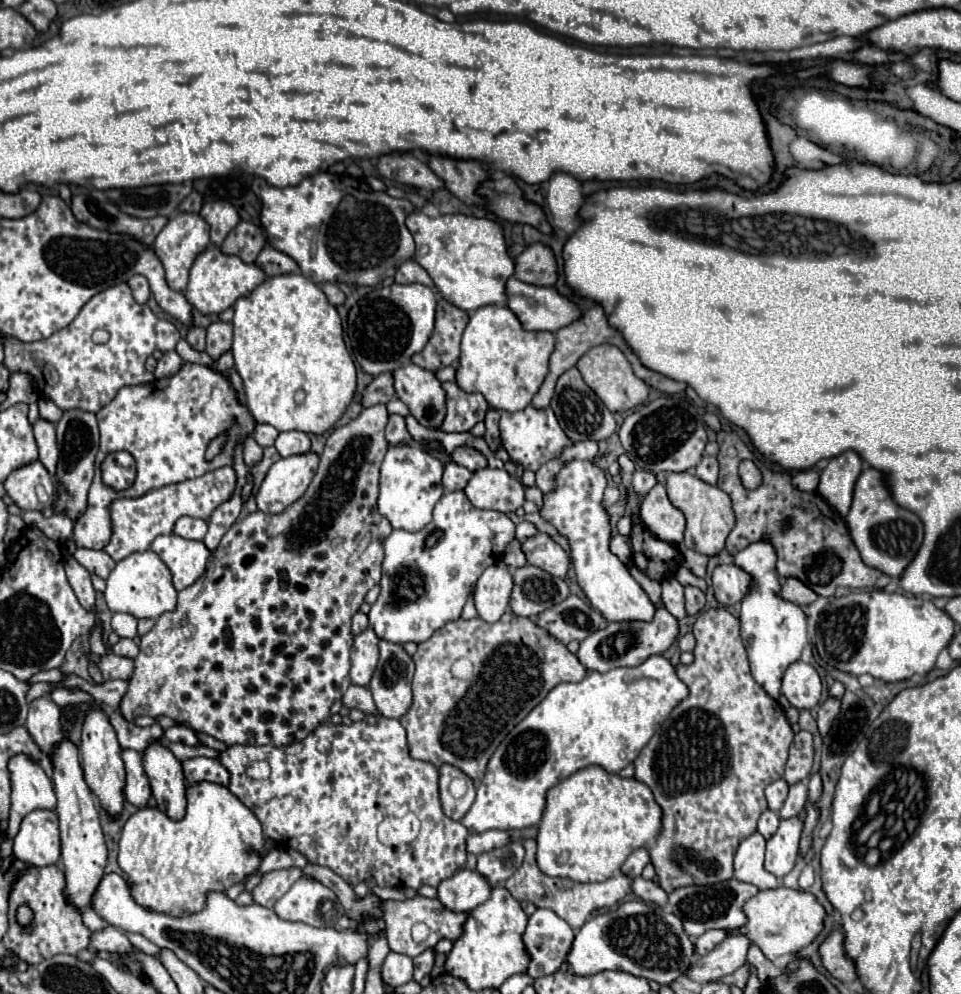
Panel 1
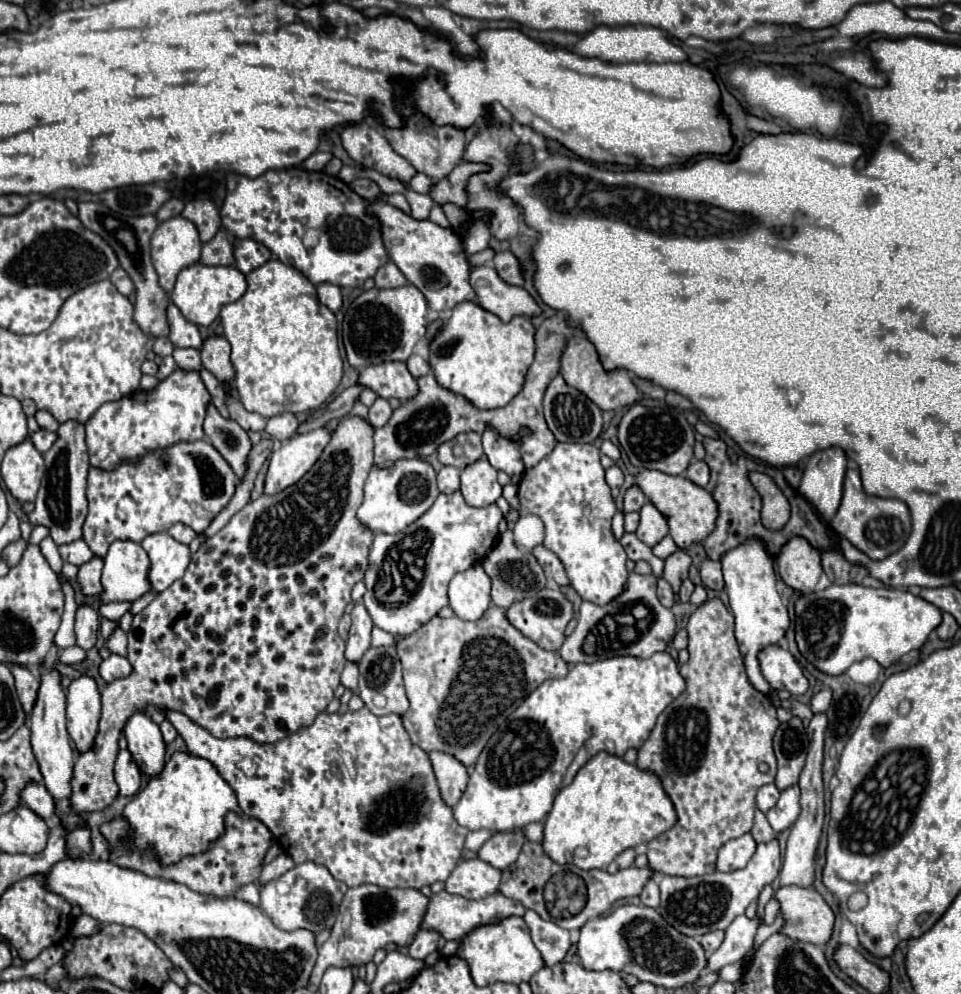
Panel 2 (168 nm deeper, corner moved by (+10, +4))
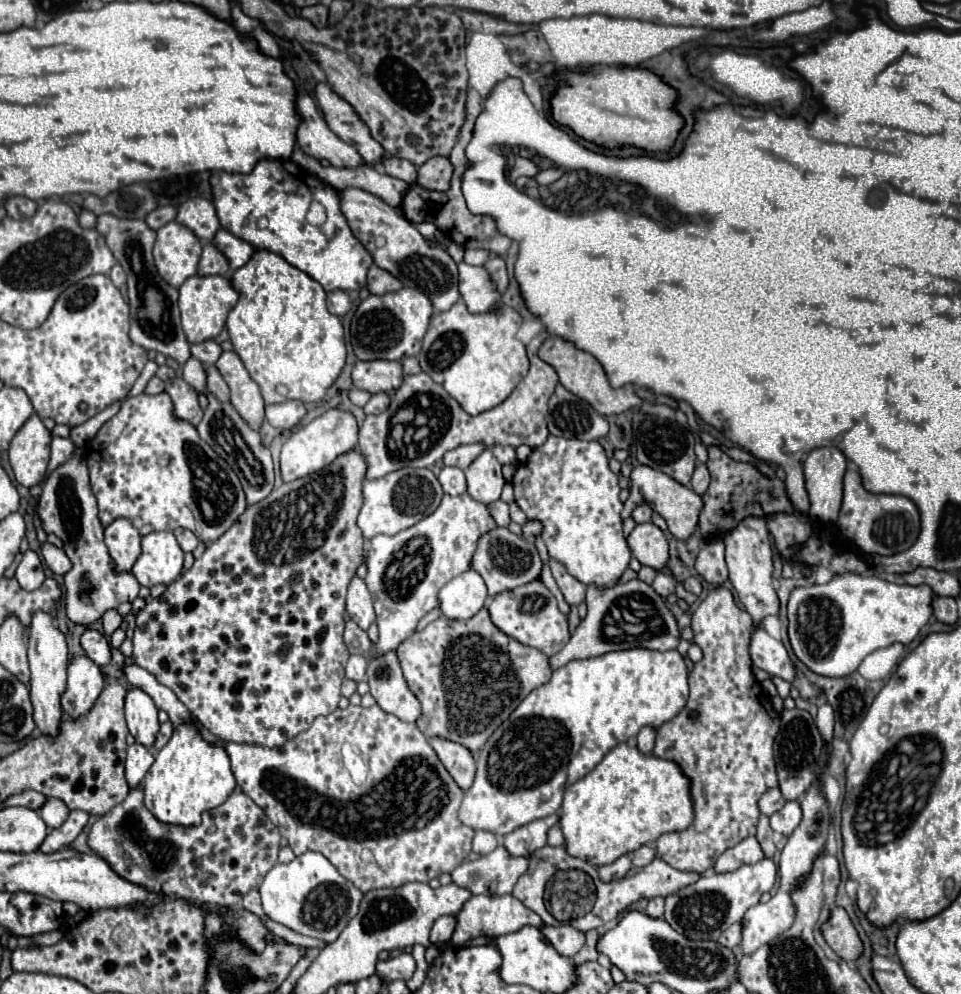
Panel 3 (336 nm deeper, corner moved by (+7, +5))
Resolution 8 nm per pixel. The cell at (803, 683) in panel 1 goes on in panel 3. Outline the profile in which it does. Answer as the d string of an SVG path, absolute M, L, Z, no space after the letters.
M756 629L752 633L750 655L752 655L754 667L770 673L772 677L780 677L788 683L794 683L796 671L788 657L786 647L782 645L782 641L770 637L764 629Z

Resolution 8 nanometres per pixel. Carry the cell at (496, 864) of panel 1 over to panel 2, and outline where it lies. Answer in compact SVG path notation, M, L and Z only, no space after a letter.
M521 828L513 832L497 832L483 844L483 848L479 850L479 858L499 870L505 870L517 860L523 842L525 842L525 834Z

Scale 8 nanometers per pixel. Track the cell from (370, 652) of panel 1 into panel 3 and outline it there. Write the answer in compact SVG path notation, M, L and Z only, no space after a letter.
M354 577L348 587L348 599L346 599L346 611L352 621L358 623L362 631L368 631L368 627L376 621L374 615L374 603L372 595L368 593L368 587L362 579Z

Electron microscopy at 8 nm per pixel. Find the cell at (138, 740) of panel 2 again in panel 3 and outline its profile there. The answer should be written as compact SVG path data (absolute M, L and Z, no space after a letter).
M130 689L126 695L126 721L136 743L152 749L160 731L158 709L154 701L140 689Z

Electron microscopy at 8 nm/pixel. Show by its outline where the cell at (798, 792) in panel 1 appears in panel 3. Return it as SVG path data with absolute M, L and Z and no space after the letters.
M786 801L786 805L780 811L770 815L772 829L786 837L796 829L796 825L800 825L800 821L802 821L802 813L798 801Z

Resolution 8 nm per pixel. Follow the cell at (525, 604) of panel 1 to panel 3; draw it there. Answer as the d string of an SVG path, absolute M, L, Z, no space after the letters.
M496 527L492 529L492 533L486 533L484 537L480 537L476 557L472 559L472 569L476 569L482 575L482 579L486 581L488 595L496 597L504 591L512 591L520 585L536 581L542 571L542 559L532 541L526 541L508 529Z

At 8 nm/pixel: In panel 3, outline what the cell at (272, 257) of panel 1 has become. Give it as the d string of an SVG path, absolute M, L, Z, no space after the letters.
M220 229L220 231L216 233L216 237L214 237L212 243L228 257L228 263L230 263L230 269L232 269L232 271L236 271L236 269L240 269L242 265L246 265L248 259L250 259L250 257L254 255L254 251L256 251L250 243L242 241L240 237L232 235L232 233L226 231L226 229Z

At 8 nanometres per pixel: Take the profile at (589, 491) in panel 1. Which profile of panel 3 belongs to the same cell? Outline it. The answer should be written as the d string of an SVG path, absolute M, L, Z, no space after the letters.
M550 435L540 449L534 449L532 455L518 465L512 485L516 503L526 517L538 519L544 525L542 541L552 559L560 561L568 573L584 585L592 583L600 589L608 589L618 583L628 569L632 551L622 535L618 475L610 471L608 457L598 441Z

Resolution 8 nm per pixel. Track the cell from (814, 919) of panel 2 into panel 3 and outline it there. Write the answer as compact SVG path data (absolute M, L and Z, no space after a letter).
M832 907L830 917L820 927L824 941L832 947L836 955L840 955L844 961L852 963L862 953L862 941L848 917L848 913L842 907Z

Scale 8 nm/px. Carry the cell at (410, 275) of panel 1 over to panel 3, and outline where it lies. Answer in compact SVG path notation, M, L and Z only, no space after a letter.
M372 265L372 269L368 271L368 289L370 289L370 293L384 295L388 291L402 289L402 283L394 275L390 275L386 269L380 269L378 265Z

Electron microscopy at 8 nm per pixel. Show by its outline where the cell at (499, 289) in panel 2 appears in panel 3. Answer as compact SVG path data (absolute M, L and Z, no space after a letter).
M468 263L458 265L460 271L460 293L470 313L488 313L498 309L500 291L492 285L488 271L484 267L474 267Z

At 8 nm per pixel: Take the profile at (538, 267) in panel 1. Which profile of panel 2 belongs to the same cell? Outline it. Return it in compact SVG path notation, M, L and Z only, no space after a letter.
M497 252L495 258L495 270L501 280L505 280L511 286L523 286L523 276L519 270L519 262L511 252Z

